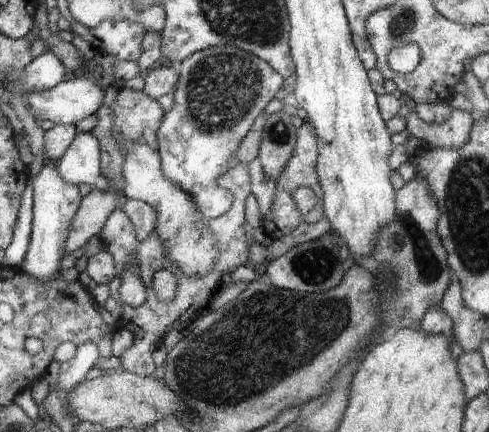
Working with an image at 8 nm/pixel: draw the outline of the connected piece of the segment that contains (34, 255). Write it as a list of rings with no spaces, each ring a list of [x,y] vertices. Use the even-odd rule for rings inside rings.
[[[45,160],[38,175],[32,180],[33,192],[33,221],[31,239],[22,264],[17,268],[22,275],[28,274],[32,280],[48,282],[62,268],[60,261],[64,256],[64,246],[68,240],[72,218],[77,214],[81,196],[78,185],[66,184],[66,180],[58,174],[56,163]]]

